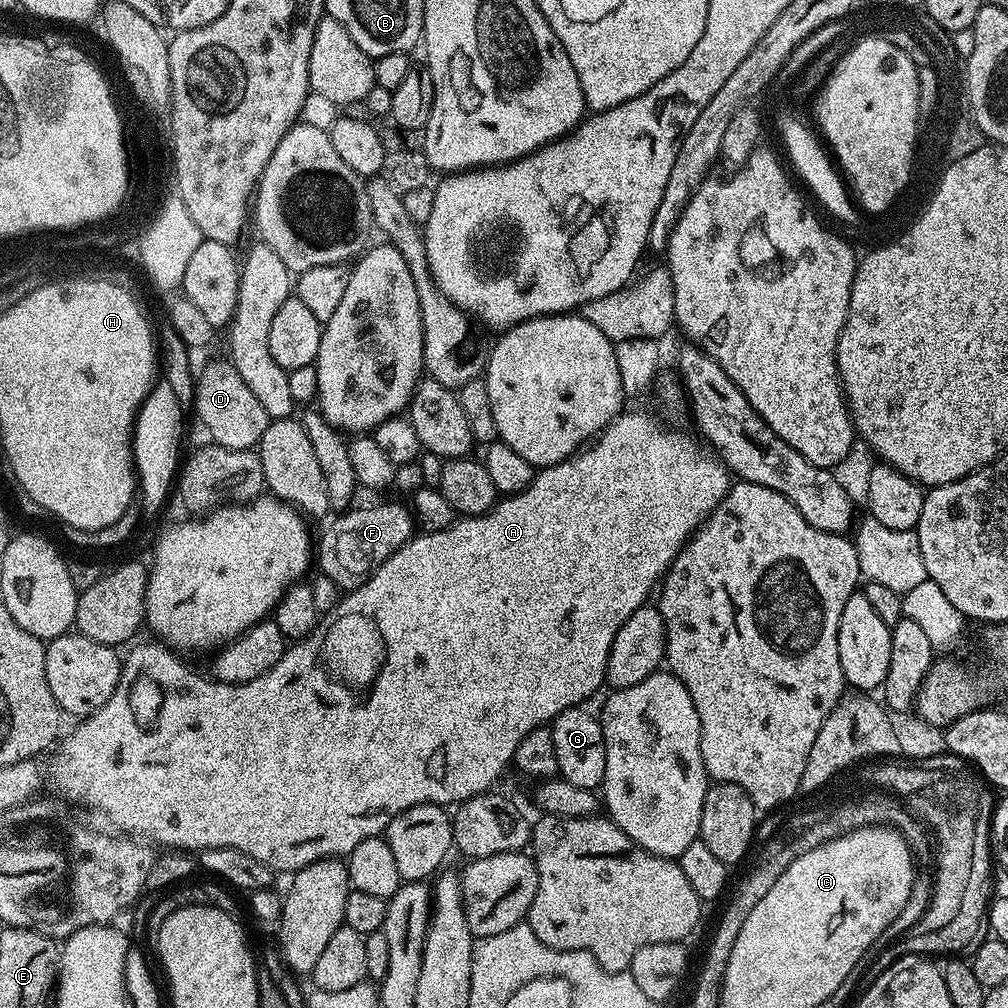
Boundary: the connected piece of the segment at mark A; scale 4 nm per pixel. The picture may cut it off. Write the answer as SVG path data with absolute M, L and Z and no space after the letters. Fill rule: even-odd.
M621 411L620 415L595 440L591 441L587 447L577 452L569 460L563 460L549 468L539 469L526 490L522 490L514 496L503 497L484 516L466 516L457 519L451 526L441 532L424 532L423 534L413 535L412 539L404 544L399 551L395 552L365 584L351 589L341 599L338 605L339 615L335 617L337 620L324 633L321 631L319 634L309 636L306 640L297 640L291 646L285 647L284 657L262 678L256 678L245 684L221 684L207 675L204 677L199 676L196 672L191 672L180 661L183 659L163 643L151 642L152 644L138 645L128 657L126 655L123 657L120 681L114 690L114 694L106 702L106 706L102 706L99 712L95 712L92 716L83 717L82 722L77 723L80 725L68 737L66 737L67 735L63 737L63 740L65 739L64 745L62 745L62 740L62 743L59 745L59 748L61 747L60 753L56 756L57 793L55 792L55 795L71 802L73 805L75 805L74 803L89 804L92 808L101 808L106 815L113 816L116 819L116 824L120 827L117 829L121 833L131 834L136 838L143 838L153 845L161 844L162 847L166 848L164 850L183 850L188 854L199 854L207 850L207 848L233 848L242 854L250 854L250 858L258 858L277 873L288 872L287 874L294 874L300 868L310 866L319 860L347 857L348 853L354 850L354 846L358 846L358 842L366 842L366 838L387 833L390 821L398 814L410 810L410 806L418 806L419 804L452 806L457 802L485 795L491 789L488 787L507 768L510 768L510 765L515 761L518 746L522 742L522 738L526 738L526 734L530 734L535 728L551 725L556 716L562 714L562 710L583 705L585 702L588 702L584 700L590 699L600 687L605 687L610 646L614 646L614 638L618 634L618 630L632 617L634 610L643 608L649 603L648 595L651 592L653 595L654 589L668 575L669 568L671 568L676 560L676 554L682 551L684 545L692 539L696 529L707 521L713 510L724 501L728 493L730 473L725 468L724 461L713 455L695 435L693 435L694 437L687 436L686 433L679 432L676 428L667 428L658 417L651 416L648 412L628 411Z

